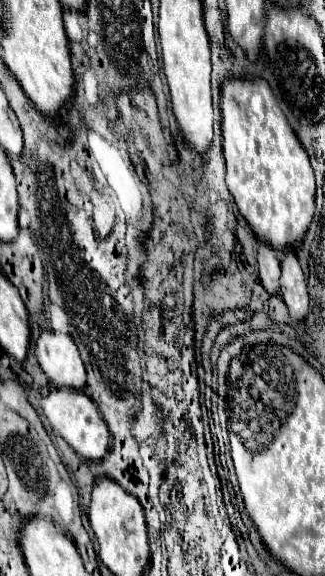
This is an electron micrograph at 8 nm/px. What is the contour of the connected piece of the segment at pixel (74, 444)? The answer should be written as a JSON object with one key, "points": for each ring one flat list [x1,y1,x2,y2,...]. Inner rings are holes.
{"points":[[51,390,49,396,41,400,41,406,51,428,77,452,81,460,99,462,105,458,111,434,107,432,107,424,103,422,99,408,95,406,95,402,91,402,91,398,87,398,87,394,77,390]]}

